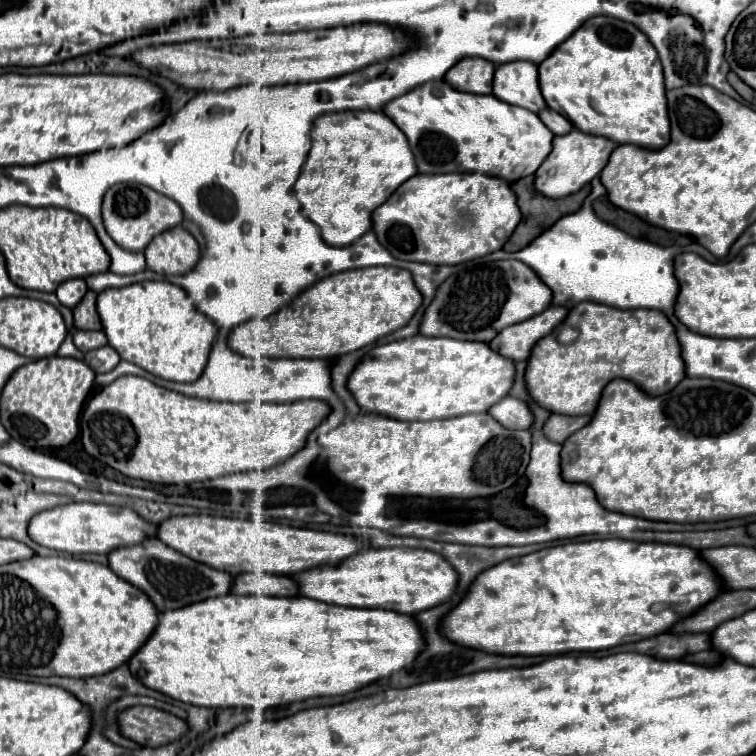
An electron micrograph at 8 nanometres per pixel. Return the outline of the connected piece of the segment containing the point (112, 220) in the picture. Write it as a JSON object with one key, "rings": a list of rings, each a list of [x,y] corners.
{"rings":[[[114,184],[104,194],[102,220],[104,220],[106,232],[120,248],[124,248],[128,252],[142,252],[156,234],[160,234],[172,226],[178,226],[182,222],[182,210],[174,200],[170,200],[168,196],[164,196],[160,192],[154,192],[148,186]]]}

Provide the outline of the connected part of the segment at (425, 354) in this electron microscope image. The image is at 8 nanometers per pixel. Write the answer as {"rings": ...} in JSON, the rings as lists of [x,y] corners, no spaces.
{"rings":[[[410,336],[382,344],[366,354],[348,376],[348,390],[364,412],[398,420],[436,420],[460,414],[488,412],[514,382],[514,362],[496,354],[484,342]]]}

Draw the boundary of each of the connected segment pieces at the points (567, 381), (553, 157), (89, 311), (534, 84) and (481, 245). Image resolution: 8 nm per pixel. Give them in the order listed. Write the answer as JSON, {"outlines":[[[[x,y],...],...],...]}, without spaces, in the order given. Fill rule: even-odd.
{"outlines":[[[[580,302],[570,308],[566,324],[556,334],[544,336],[526,366],[526,390],[536,404],[554,414],[594,414],[604,386],[614,378],[626,378],[650,396],[670,392],[686,374],[674,326],[660,310],[620,310],[596,302]],[[578,336],[580,338],[572,343]],[[568,344],[568,346],[564,346]]],[[[576,128],[564,136],[554,136],[552,152],[546,156],[544,164],[540,164],[540,168],[534,174],[536,190],[548,198],[564,198],[564,196],[578,192],[584,184],[588,184],[592,178],[596,178],[602,172],[602,168],[608,162],[608,156],[612,154],[614,148],[616,148],[616,144],[612,140],[602,138],[602,136],[584,134]]],[[[88,290],[84,300],[72,308],[74,314],[74,324],[98,324],[98,326],[76,326],[76,328],[86,328],[86,330],[102,330],[98,312],[96,312],[96,292]]],[[[514,60],[512,64],[498,66],[494,74],[492,94],[534,114],[546,108],[538,88],[538,66],[528,64],[528,60]]],[[[416,174],[372,214],[374,234],[398,260],[428,264],[462,264],[500,250],[520,222],[516,194],[506,180],[486,174]]]]}

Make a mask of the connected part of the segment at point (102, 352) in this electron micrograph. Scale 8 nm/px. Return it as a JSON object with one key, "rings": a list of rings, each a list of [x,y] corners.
{"rings":[[[104,346],[104,348],[98,348],[98,350],[90,350],[84,354],[84,362],[96,372],[96,374],[102,374],[102,372],[110,372],[118,362],[120,362],[120,356],[114,348],[110,346]]]}

